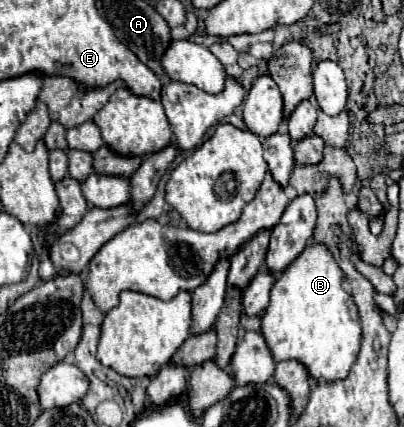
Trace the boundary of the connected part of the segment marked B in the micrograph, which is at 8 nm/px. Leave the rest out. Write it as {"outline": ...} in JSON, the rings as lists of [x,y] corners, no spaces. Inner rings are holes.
{"outline":[[[320,242],[308,244],[306,250],[292,264],[288,264],[288,268],[278,276],[276,284],[272,286],[270,304],[262,314],[262,334],[276,362],[294,358],[302,362],[308,368],[310,376],[316,378],[318,382],[342,380],[348,376],[352,364],[356,362],[358,350],[360,350],[362,330],[360,330],[358,308],[352,296],[344,290],[342,282],[344,282],[344,272],[336,264],[328,246]]]}

